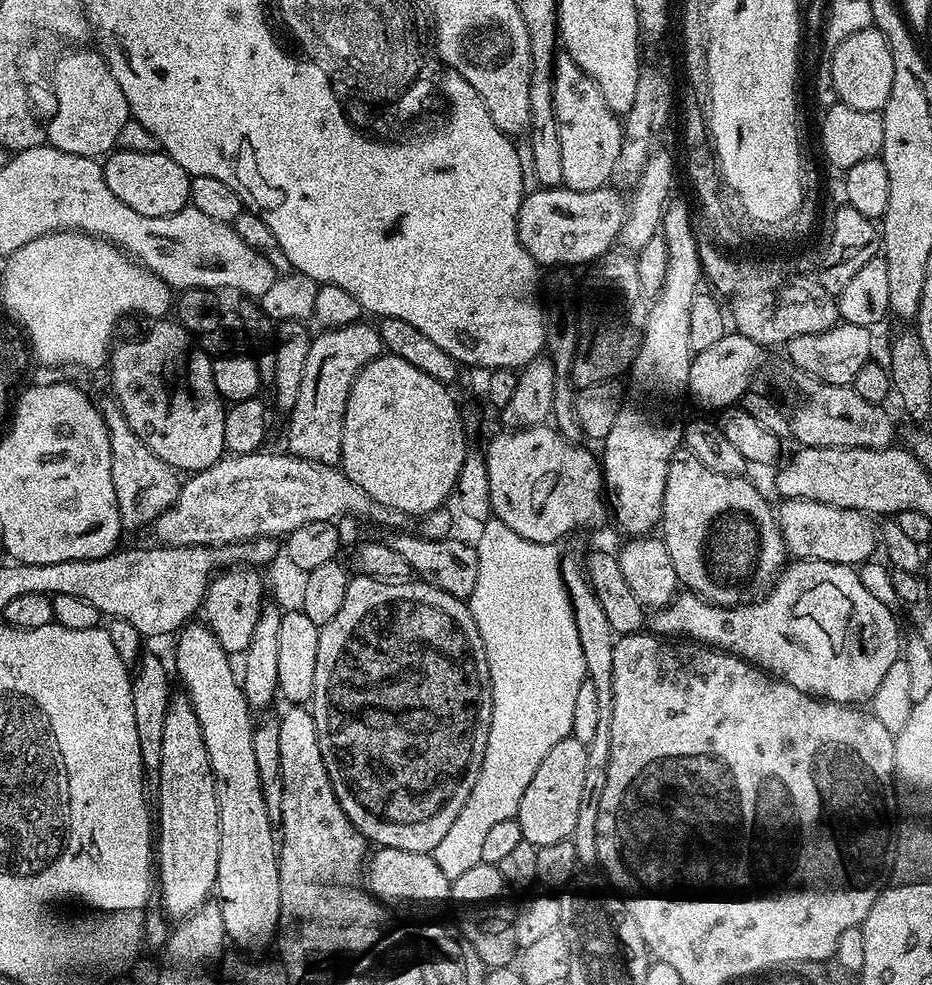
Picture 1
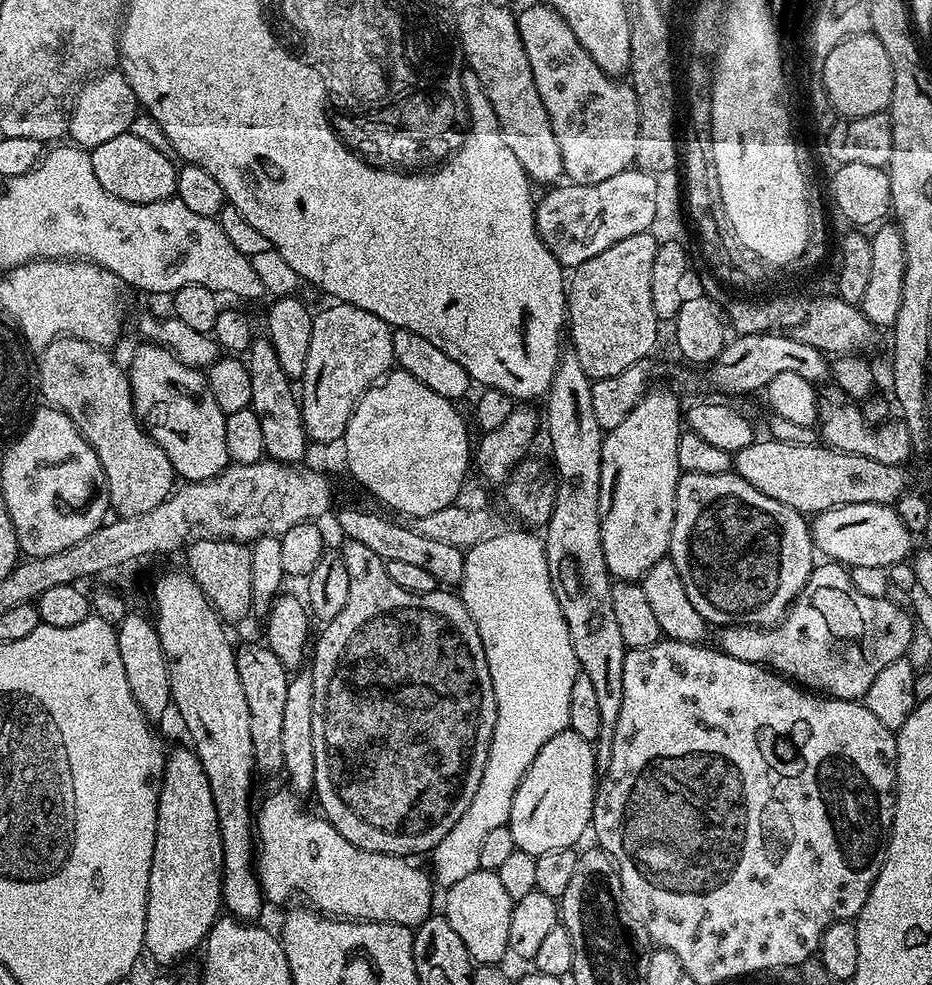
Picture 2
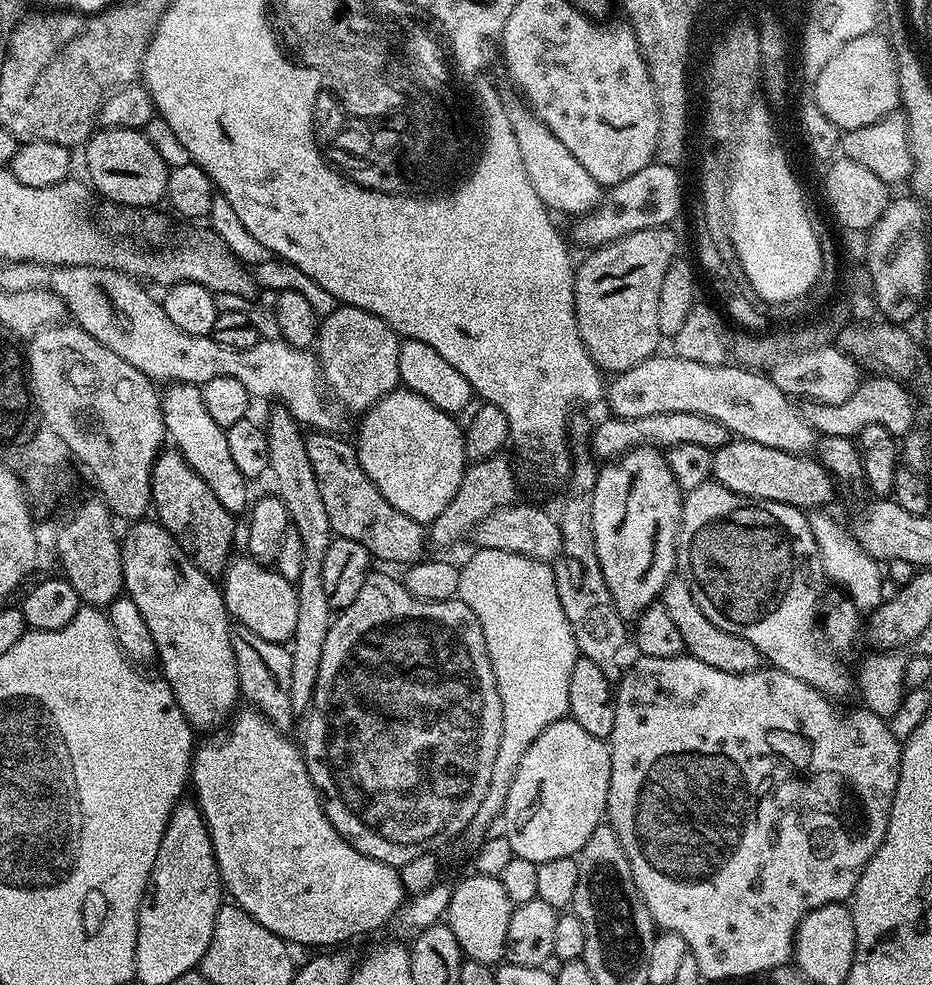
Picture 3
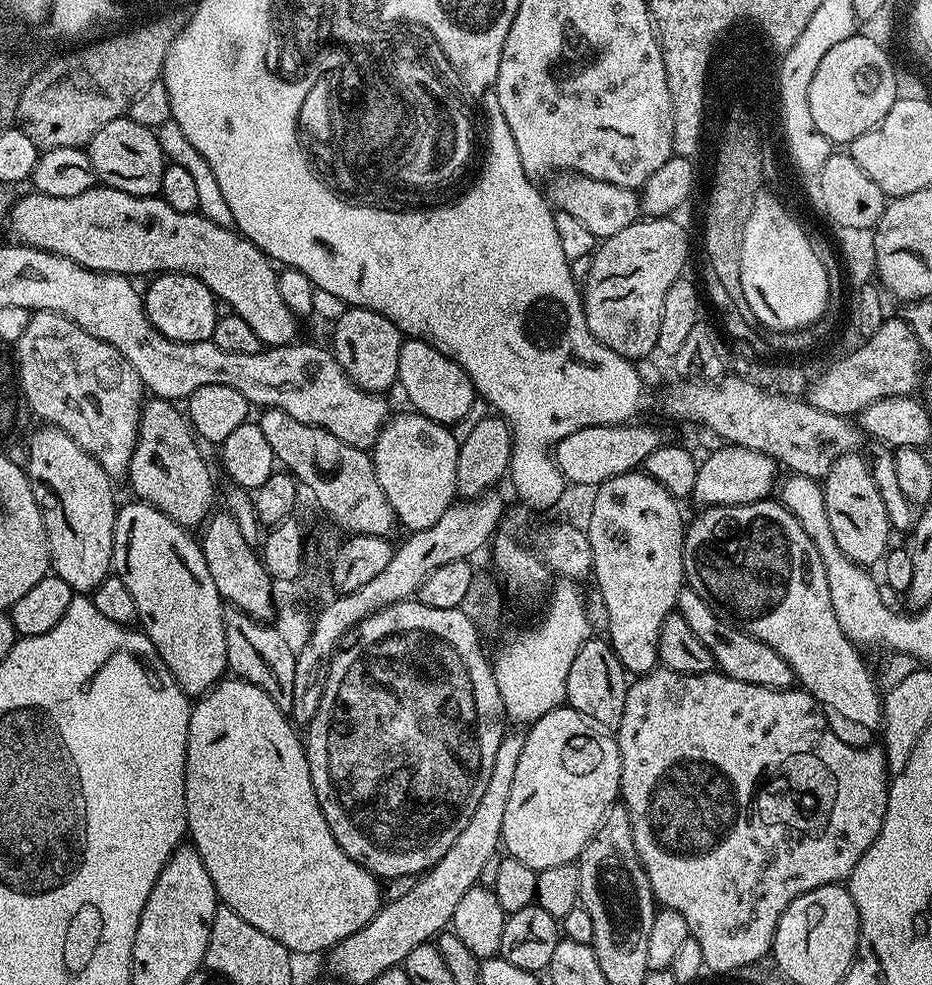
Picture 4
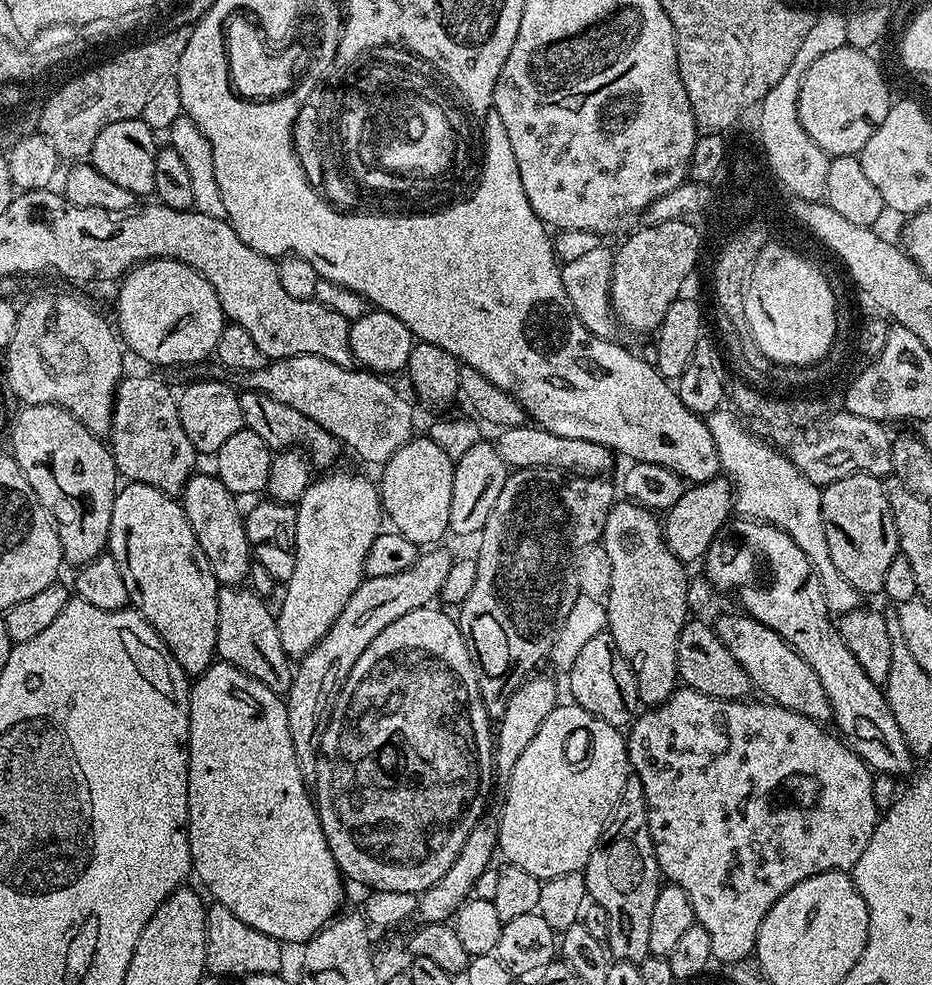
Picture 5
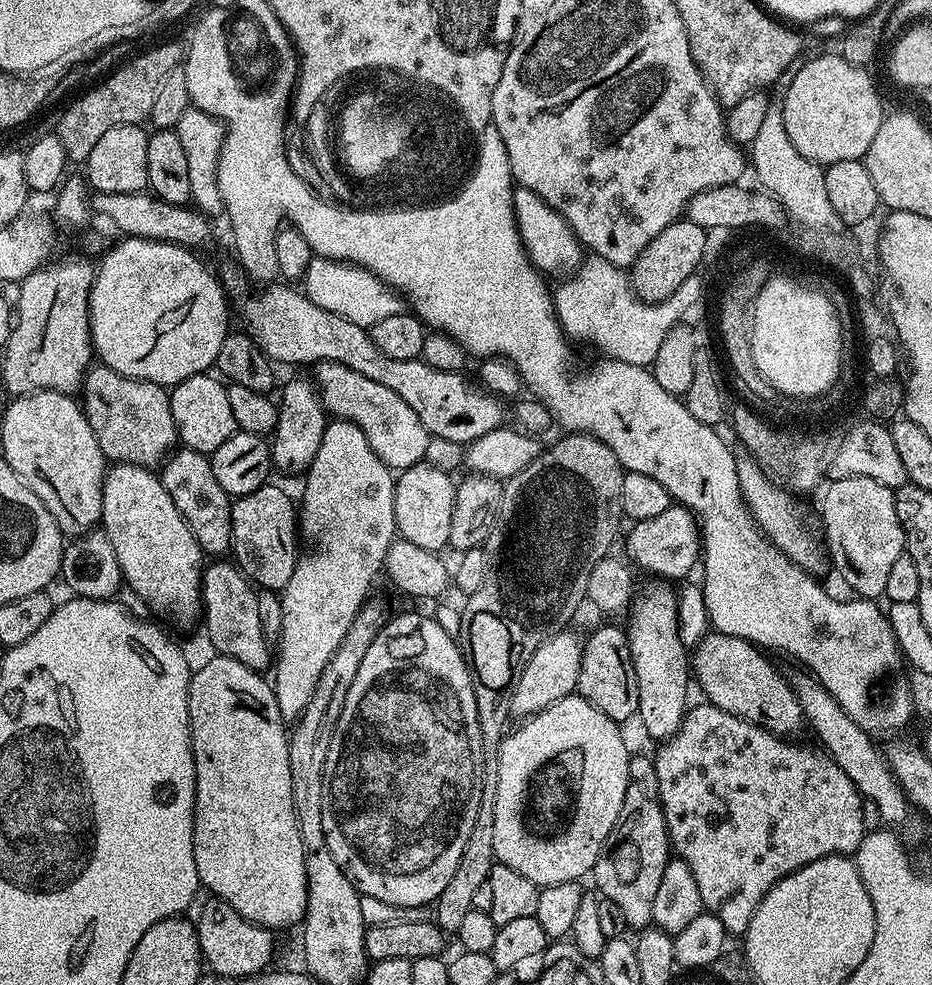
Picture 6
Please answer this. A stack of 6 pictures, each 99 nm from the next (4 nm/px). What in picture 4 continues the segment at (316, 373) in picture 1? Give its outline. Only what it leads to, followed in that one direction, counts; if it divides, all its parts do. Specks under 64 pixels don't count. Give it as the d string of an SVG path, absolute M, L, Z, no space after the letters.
M345 307L342 318L331 325L332 344L330 351L338 366L359 388L367 392L387 393L387 388L397 383L396 375L400 365L400 341L402 334L396 324L382 314L369 308Z

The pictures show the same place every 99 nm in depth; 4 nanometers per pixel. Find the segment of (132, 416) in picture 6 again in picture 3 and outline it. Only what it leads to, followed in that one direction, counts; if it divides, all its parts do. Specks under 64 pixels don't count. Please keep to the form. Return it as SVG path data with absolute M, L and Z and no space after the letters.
M168 446L156 457L152 467L152 502L155 519L182 546L182 550L202 570L220 578L233 555L237 517L214 498L214 490L197 474L175 447Z

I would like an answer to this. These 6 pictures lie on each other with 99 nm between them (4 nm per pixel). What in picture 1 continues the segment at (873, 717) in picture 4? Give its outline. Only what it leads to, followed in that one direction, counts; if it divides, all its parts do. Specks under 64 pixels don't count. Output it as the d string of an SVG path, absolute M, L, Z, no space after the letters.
M687 450L677 452L670 462L660 524L664 528L662 539L666 550L670 550L670 562L674 562L677 581L687 591L711 604L723 608L753 604L769 592L786 567L784 535L773 505L768 505L767 498L748 478L718 474L710 470L710 466L702 466L702 462L698 462L698 458Z

